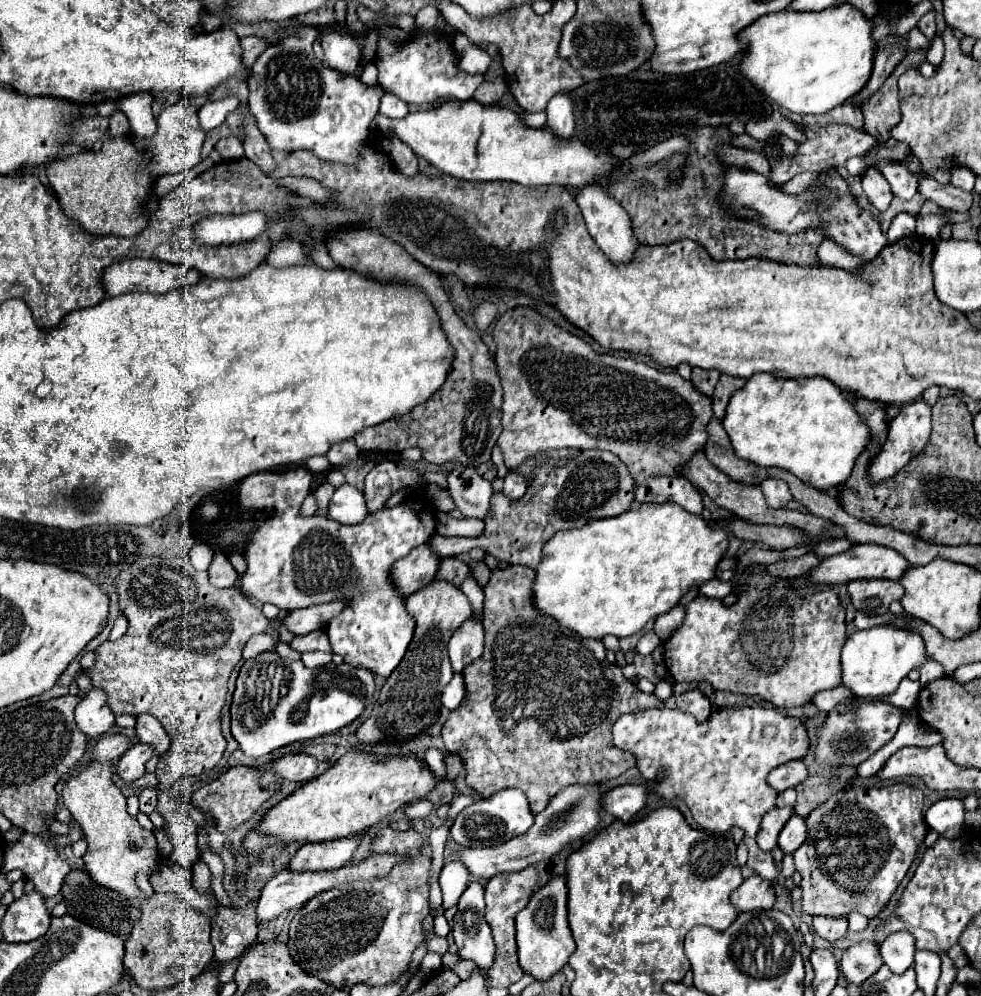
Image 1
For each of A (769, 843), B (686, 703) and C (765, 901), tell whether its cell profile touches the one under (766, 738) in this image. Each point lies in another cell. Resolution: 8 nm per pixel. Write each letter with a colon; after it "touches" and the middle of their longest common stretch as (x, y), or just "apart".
A: touches (759, 829)
B: touches (688, 712)
C: touches (764, 878)

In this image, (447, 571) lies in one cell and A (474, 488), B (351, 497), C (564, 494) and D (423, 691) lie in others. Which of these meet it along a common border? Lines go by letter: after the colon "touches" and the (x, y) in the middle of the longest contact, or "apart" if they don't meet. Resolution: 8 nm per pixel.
A: apart
B: apart
C: touches (451, 556)
D: touches (447, 581)

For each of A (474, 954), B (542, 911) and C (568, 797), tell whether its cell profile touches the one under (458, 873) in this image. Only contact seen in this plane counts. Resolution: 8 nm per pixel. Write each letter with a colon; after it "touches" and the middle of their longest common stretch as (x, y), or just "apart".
A: touches (461, 894)
B: apart
C: touches (464, 865)

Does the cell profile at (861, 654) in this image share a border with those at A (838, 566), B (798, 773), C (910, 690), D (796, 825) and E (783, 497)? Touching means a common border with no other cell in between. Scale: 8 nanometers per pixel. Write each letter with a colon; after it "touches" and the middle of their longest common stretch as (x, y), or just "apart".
A: apart
B: apart
C: touches (894, 690)
D: apart
E: apart

